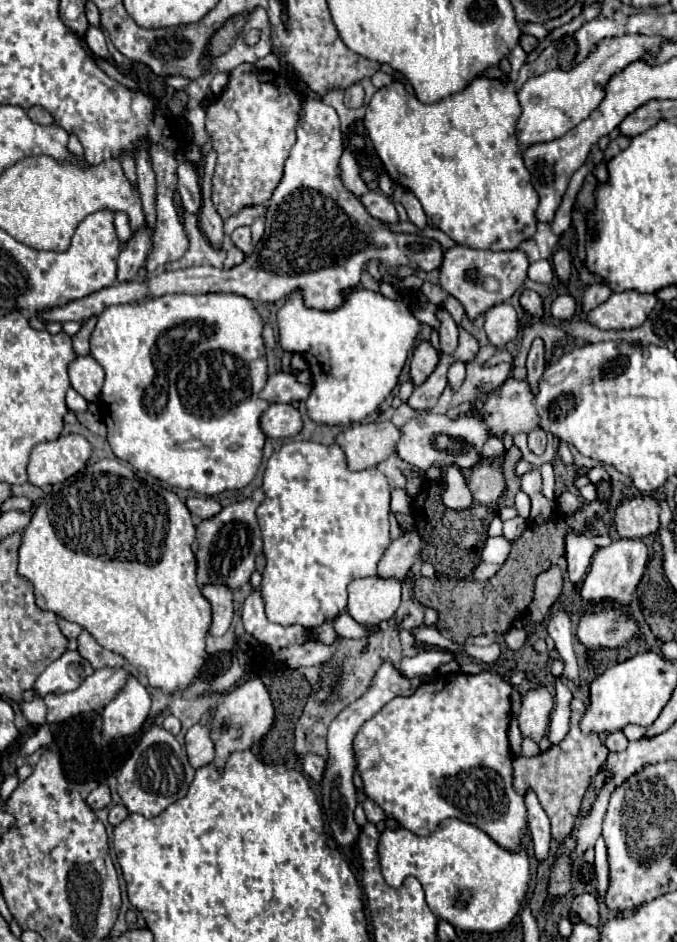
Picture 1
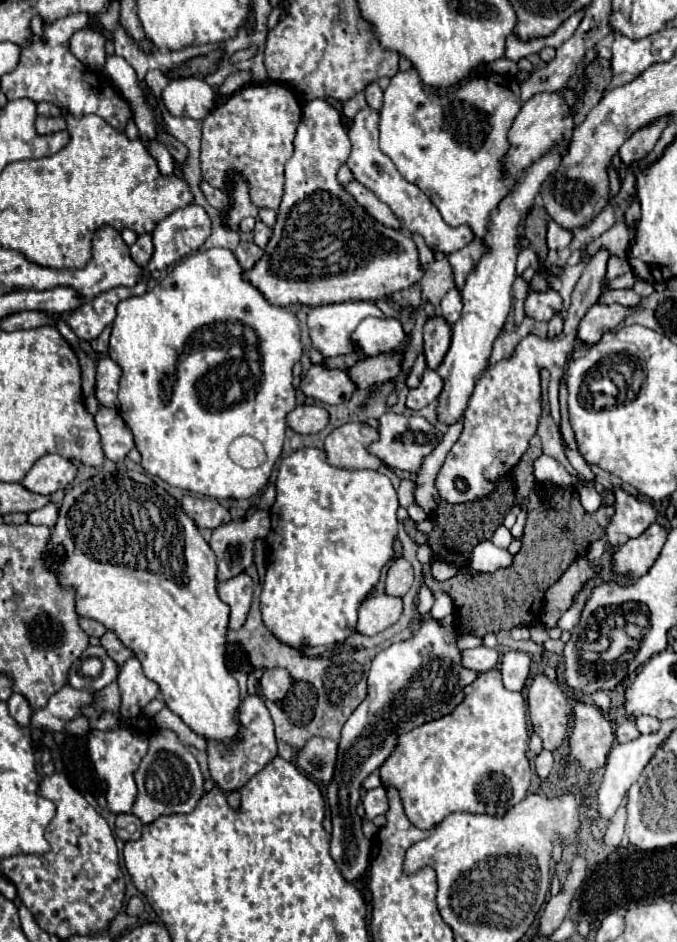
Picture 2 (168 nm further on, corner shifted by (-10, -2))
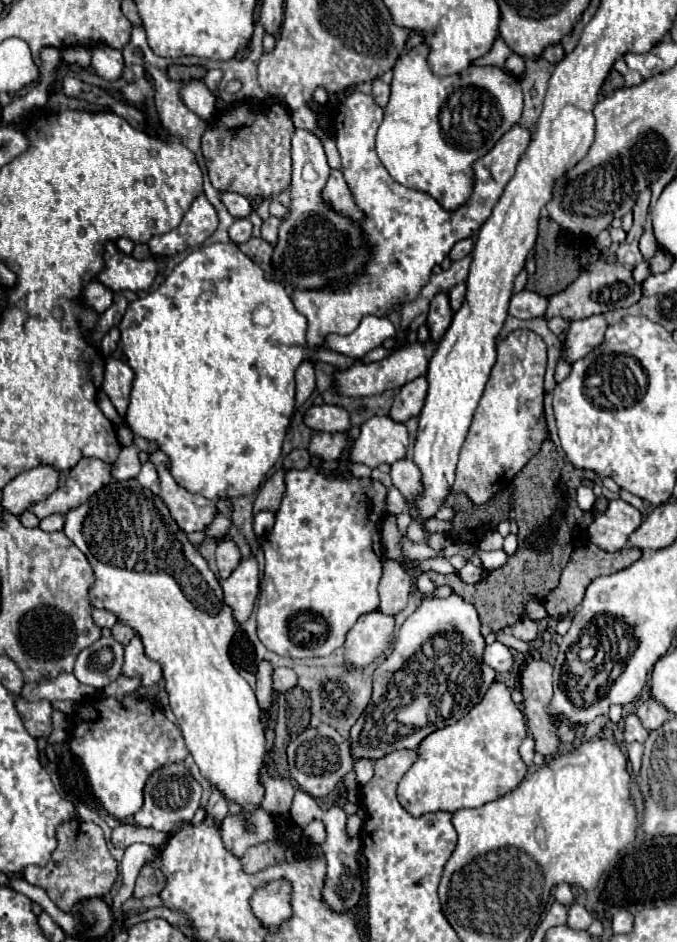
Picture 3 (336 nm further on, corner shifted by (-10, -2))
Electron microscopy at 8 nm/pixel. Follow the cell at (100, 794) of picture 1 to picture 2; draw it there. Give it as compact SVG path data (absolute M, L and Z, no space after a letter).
M115 728L115 730L91 730L87 738L87 750L91 764L97 776L105 778L107 782L107 804L109 810L115 814L129 814L137 796L137 786L133 780L139 762L147 754L149 748L149 734L137 732L135 728Z

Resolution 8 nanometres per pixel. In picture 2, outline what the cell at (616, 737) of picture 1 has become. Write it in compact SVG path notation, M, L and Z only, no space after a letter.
M627 718L625 722L621 722L621 724L617 726L615 736L617 736L617 742L621 742L621 744L635 740L635 738L639 736L639 730L635 728L635 718Z

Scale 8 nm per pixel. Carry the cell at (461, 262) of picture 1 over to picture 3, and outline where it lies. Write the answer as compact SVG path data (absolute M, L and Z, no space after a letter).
M471 238L459 240L459 242L451 248L449 258L451 258L451 260L461 260L461 258L465 258L465 256L471 252L471 248L473 248L473 240L471 240Z

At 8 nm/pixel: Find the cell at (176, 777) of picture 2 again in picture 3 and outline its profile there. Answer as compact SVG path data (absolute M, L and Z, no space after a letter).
M173 762L155 770L145 784L143 808L135 814L137 826L147 826L161 832L173 832L177 822L189 822L201 802L201 784L191 776L185 762Z

